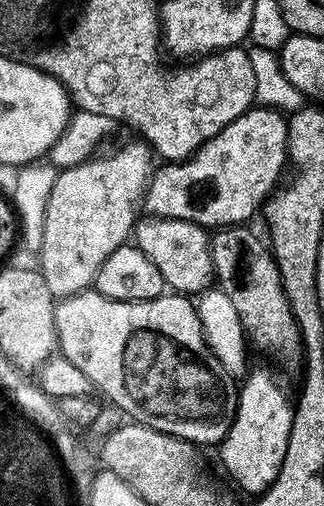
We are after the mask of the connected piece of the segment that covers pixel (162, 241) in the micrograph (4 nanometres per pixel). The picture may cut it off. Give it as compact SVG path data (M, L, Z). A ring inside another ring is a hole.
M144 217L134 228L134 245L154 261L165 284L176 293L203 293L213 286L212 249L205 228L185 219Z

